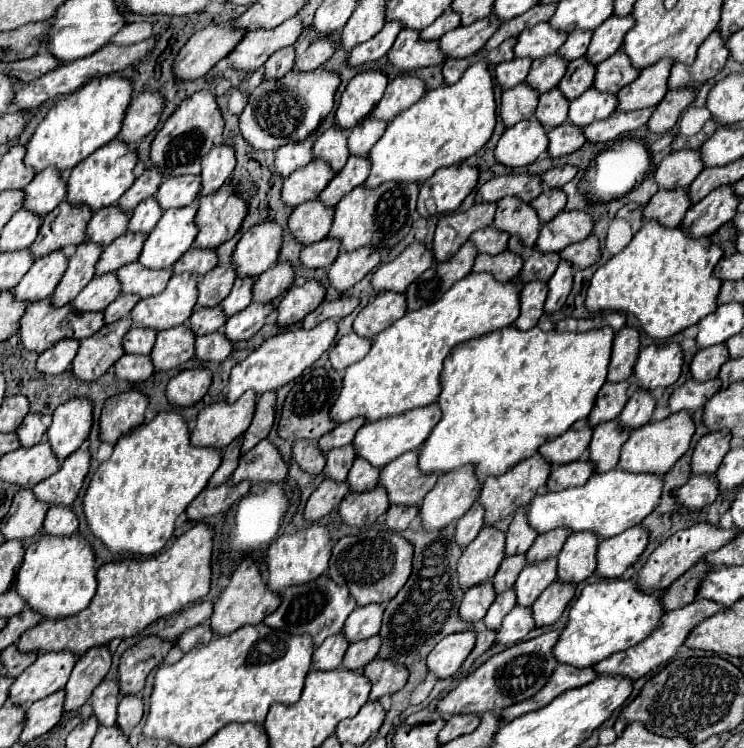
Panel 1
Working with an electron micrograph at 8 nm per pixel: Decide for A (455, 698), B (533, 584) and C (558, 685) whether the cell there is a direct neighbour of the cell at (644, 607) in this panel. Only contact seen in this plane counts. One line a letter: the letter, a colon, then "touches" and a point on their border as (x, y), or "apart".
A: touches (553, 647)
B: apart
C: touches (574, 666)

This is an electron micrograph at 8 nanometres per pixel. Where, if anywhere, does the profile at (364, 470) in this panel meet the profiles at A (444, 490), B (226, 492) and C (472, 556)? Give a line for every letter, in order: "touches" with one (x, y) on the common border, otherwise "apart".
A: apart
B: apart
C: apart

